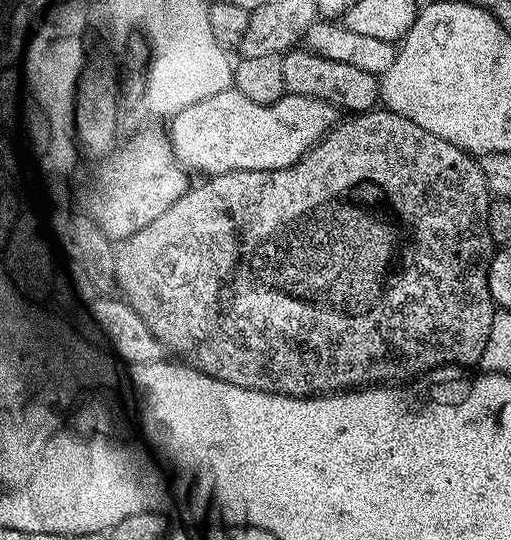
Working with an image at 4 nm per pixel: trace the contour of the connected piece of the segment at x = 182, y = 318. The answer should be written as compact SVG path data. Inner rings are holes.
M384 108L367 110L364 114L353 114L350 119L350 122L338 121L333 129L325 137L320 138L299 161L287 168L279 168L278 170L236 170L235 172L206 177L201 180L198 186L197 183L190 185L189 191L183 196L179 196L179 200L175 200L175 204L171 204L171 208L167 208L167 212L163 212L163 216L151 220L151 224L147 224L147 228L139 228L139 232L135 232L120 243L117 251L116 289L127 305L135 308L135 312L139 312L139 320L143 320L143 324L147 324L147 328L151 328L151 336L155 336L155 340L159 340L159 344L163 344L170 355L176 356L186 366L193 366L199 372L203 372L215 380L223 380L227 384L235 384L239 388L262 390L268 394L286 394L296 398L312 398L315 390L319 394L340 394L343 389L341 384L327 384L325 382L313 387L307 379L300 378L297 375L297 345L305 346L305 362L307 365L329 366L329 370L333 374L354 374L357 377L356 385L361 388L378 385L379 378L373 375L381 370L381 366L377 362L390 362L405 377L405 380L416 380L422 374L428 374L430 370L440 366L472 368L472 366L476 367L480 363L483 348L487 348L487 336L491 333L491 320L495 313L495 303L489 291L489 264L495 253L495 243L491 240L491 232L487 228L487 212L489 211L491 195L487 180L481 171L480 161L474 155L468 154L466 150L460 150L455 144L451 144L447 140L419 128L419 124L407 120L407 116L399 116L395 112Z

